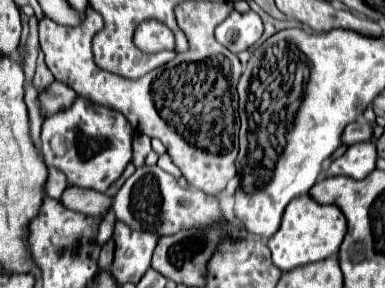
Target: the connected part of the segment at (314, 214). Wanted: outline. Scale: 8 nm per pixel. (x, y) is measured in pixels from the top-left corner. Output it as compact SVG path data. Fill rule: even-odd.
M306 194L294 198L286 206L280 230L268 240L268 248L272 252L274 266L280 268L282 272L288 272L298 266L306 266L310 262L336 256L344 234L346 234L346 218L342 210L338 210L338 206L322 206Z

